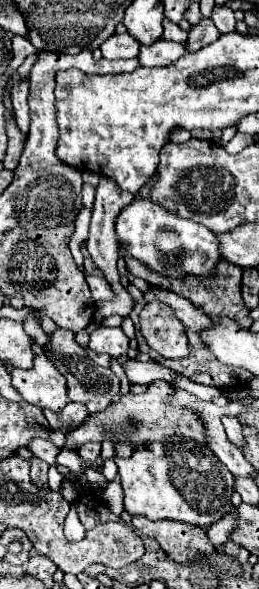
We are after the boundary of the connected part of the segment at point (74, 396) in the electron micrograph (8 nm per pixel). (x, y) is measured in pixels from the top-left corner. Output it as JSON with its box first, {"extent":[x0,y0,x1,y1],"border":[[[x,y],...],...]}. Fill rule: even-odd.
{"extent":[44,327,120,415],"border":[[[58,327],[52,335],[50,341],[44,347],[46,357],[56,365],[56,369],[66,377],[66,387],[68,387],[68,399],[70,401],[78,401],[84,403],[88,407],[88,413],[94,415],[102,409],[106,409],[112,403],[112,397],[118,395],[120,391],[120,379],[108,369],[108,367],[100,367],[98,363],[94,363],[86,349],[80,347],[74,339],[74,333],[70,333],[70,329]]]}

